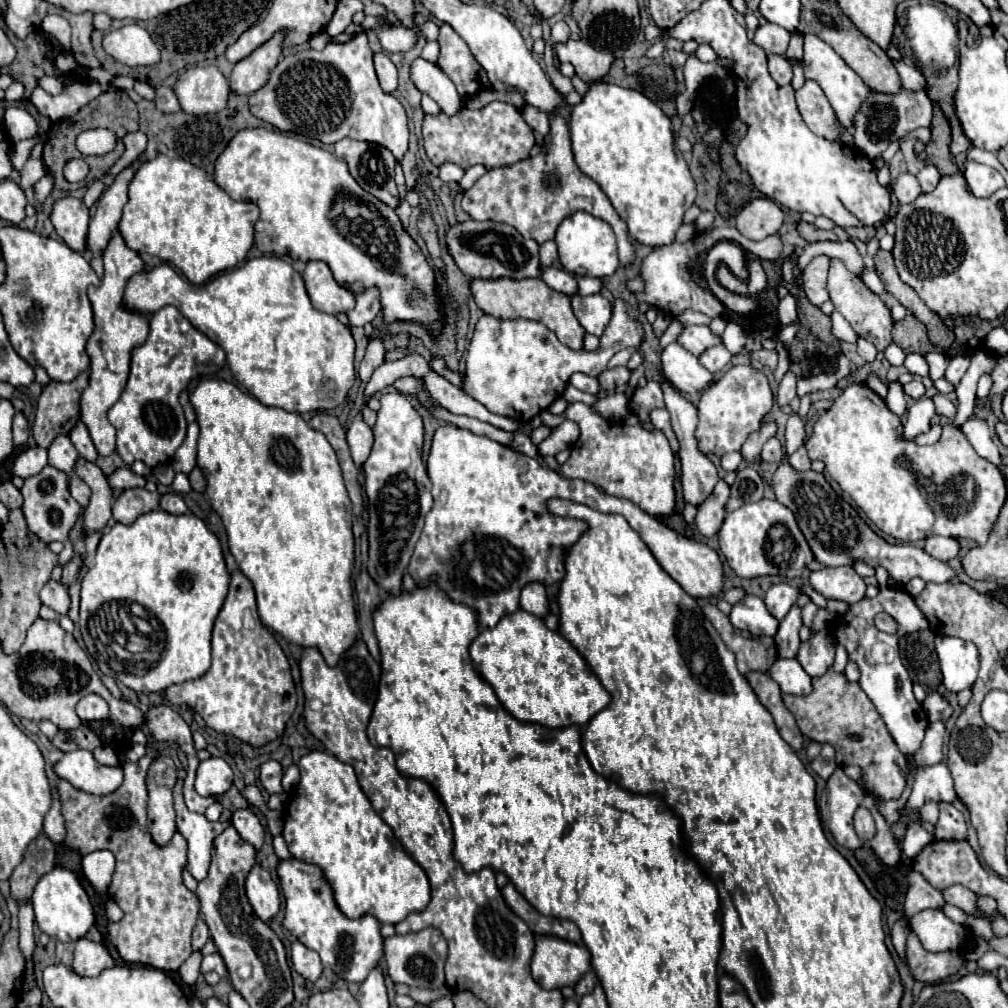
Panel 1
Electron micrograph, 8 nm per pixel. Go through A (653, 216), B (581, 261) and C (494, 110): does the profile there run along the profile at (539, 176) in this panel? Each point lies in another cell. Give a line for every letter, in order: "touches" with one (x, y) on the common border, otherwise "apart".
A: touches (597, 185)
B: touches (595, 217)
C: touches (508, 165)

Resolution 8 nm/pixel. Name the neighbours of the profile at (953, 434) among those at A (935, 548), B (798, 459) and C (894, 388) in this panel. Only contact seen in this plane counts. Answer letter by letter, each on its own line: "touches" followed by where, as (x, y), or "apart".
A: touches (940, 535)
B: touches (807, 452)
C: touches (891, 411)

